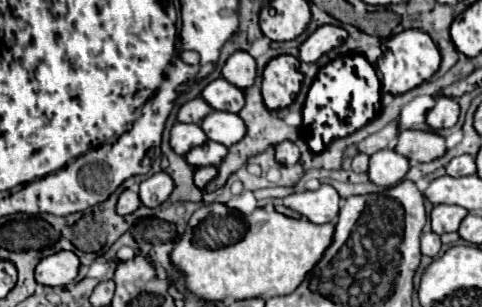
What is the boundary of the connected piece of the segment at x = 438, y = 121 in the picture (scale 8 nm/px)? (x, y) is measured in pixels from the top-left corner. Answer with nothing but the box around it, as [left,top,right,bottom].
[426,95,460,131]

